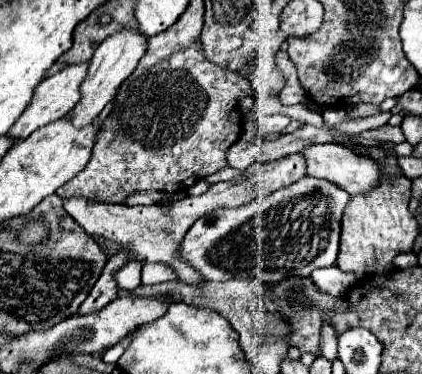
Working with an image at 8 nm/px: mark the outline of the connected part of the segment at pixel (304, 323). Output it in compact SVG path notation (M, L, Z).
M302 277L282 279L280 283L274 285L272 295L266 297L266 309L268 311L280 311L280 313L284 313L292 321L290 345L296 345L300 349L300 353L310 351L314 355L318 355L318 339L320 339L320 327L322 327L322 313L324 311L334 311L334 303L336 303L334 297L318 293L318 289L314 287L310 277L306 277L306 279L302 279Z

